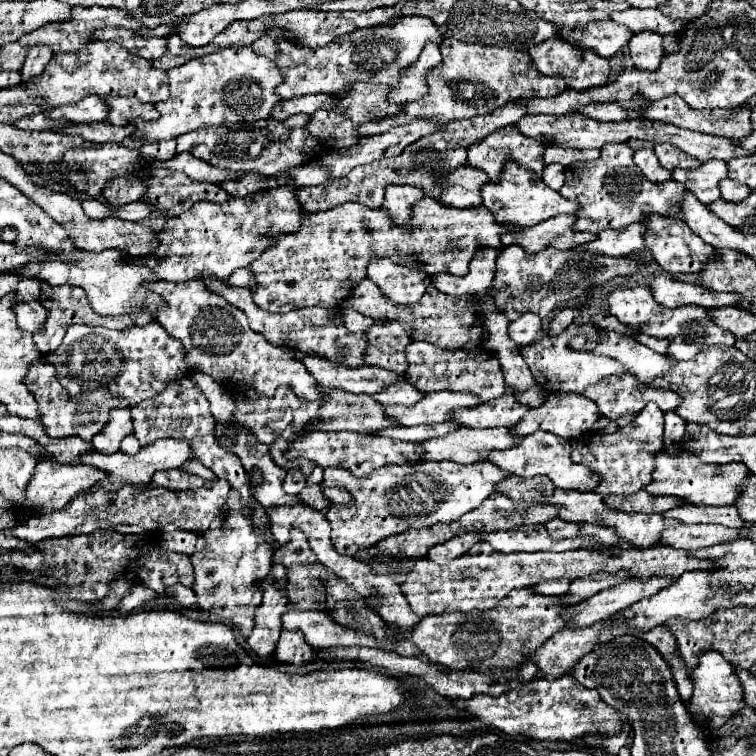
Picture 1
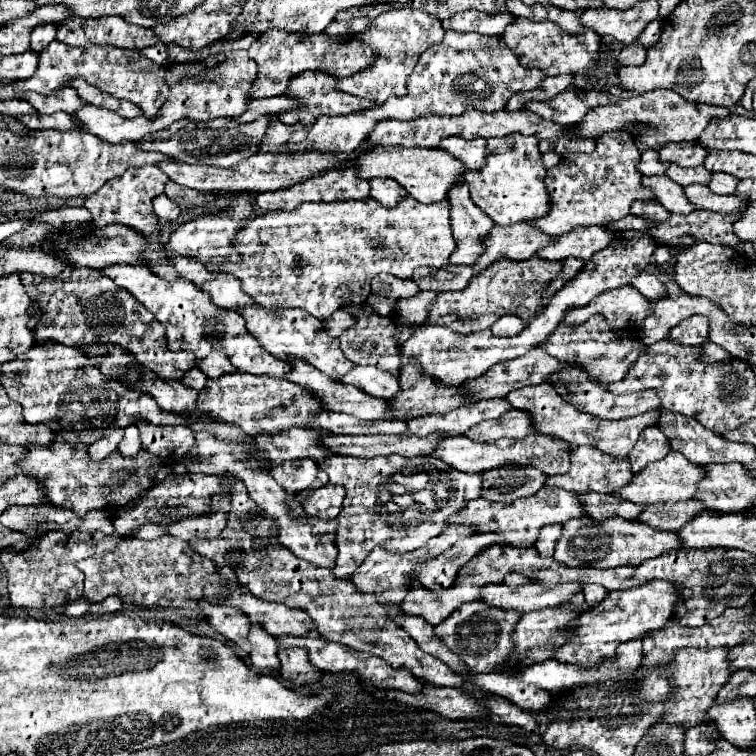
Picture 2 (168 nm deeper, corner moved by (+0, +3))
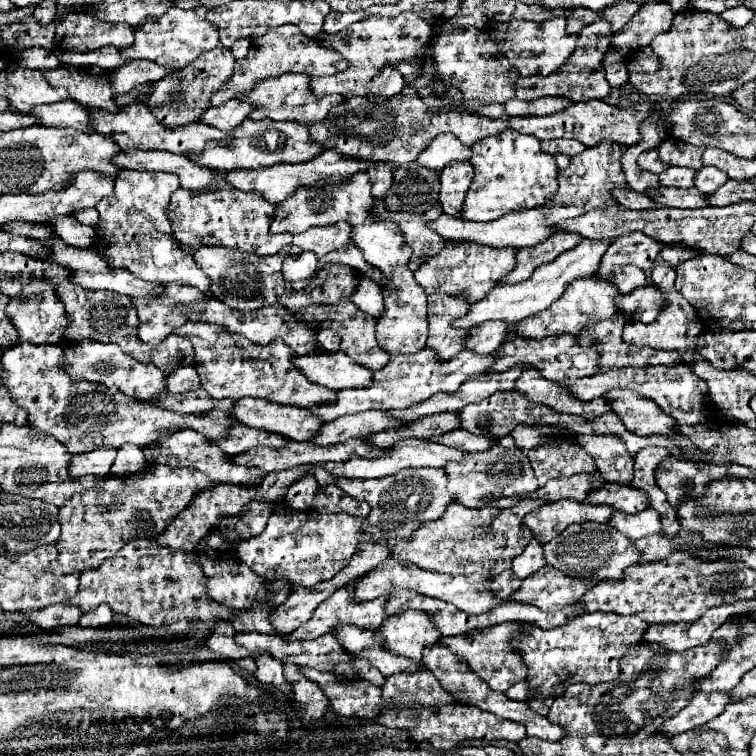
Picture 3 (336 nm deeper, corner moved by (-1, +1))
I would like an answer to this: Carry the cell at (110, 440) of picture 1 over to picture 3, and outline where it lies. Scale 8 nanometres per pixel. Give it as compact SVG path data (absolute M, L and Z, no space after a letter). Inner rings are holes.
M95 449L91 453L81 453L79 457L71 457L69 461L69 477L81 479L85 475L105 477L115 461L115 449Z

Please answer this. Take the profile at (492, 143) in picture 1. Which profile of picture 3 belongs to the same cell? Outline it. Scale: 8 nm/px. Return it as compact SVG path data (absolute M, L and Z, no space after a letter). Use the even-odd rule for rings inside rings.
M439 135L435 137L425 151L419 155L419 163L433 169L433 171L441 171L447 163L451 161L463 161L469 159L469 147L465 147L457 137L451 135Z

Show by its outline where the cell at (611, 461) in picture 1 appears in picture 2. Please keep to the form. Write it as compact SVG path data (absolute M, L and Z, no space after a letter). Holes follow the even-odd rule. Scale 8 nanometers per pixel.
M582 445L570 451L570 461L572 467L566 475L552 475L546 477L546 485L550 487L562 487L574 493L588 493L588 491L598 491L598 493L616 493L618 489L622 489L626 483L630 483L630 479L634 477L632 467L628 457L612 457L608 453L602 453L596 447L590 445Z

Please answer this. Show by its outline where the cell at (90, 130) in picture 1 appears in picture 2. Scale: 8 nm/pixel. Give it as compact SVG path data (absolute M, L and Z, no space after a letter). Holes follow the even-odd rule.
M54 113L54 115L40 115L40 117L34 117L34 115L26 115L20 119L26 127L30 129L60 129L60 131L70 131L70 129L80 129L82 131L82 125L78 121L74 121L72 115L66 115L66 113Z

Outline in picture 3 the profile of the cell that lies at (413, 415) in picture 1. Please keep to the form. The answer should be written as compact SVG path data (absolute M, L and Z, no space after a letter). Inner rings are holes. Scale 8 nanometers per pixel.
M223 331L215 343L197 337L193 337L191 343L195 351L193 367L199 373L201 387L207 389L213 399L239 401L241 397L263 397L279 405L295 407L321 405L323 401L335 399L335 391L307 381L307 377L303 377L303 373L299 373L291 365L293 353L291 349L287 349L285 341L279 341L279 337L275 337L267 345L255 345L239 333Z

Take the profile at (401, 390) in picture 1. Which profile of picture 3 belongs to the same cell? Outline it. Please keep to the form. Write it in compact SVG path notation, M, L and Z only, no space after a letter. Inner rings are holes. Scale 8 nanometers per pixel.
M343 351L313 353L307 357L295 355L293 365L309 381L315 381L317 385L323 385L327 389L351 389L371 385L371 371L349 361Z

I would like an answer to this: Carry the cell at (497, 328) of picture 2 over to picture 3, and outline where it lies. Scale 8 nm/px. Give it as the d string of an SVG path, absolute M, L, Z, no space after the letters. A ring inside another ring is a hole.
M487 321L483 325L471 327L463 339L463 345L465 349L487 355L493 353L499 347L499 343L503 343L505 335L507 335L507 325L499 321Z

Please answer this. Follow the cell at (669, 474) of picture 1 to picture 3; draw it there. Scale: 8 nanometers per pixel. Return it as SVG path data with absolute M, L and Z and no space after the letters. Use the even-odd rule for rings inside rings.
M605 483L597 489L591 489L585 497L585 503L591 505L609 505L615 511L623 513L639 513L647 509L647 497L639 493L639 489L625 487L625 485L615 485L615 483Z

